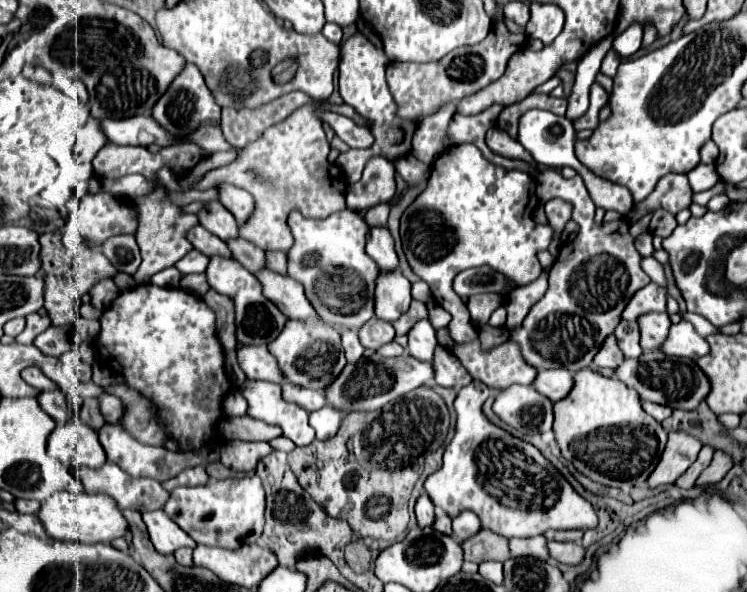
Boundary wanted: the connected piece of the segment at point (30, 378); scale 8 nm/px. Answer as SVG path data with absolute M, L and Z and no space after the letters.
M30 366L30 368L22 370L22 378L24 378L24 382L26 382L26 384L30 384L30 386L32 386L32 388L36 388L36 390L58 389L58 386L56 386L54 382L50 382L50 380L40 372L40 368L36 368L36 366Z

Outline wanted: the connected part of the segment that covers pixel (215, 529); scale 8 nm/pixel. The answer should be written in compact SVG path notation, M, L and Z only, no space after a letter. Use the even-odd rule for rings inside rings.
M258 476L244 478L226 478L226 480L210 480L204 486L194 488L176 488L170 494L170 500L164 506L164 512L190 536L196 544L204 546L220 546L220 548L240 548L242 544L252 544L262 536L264 530L264 488Z

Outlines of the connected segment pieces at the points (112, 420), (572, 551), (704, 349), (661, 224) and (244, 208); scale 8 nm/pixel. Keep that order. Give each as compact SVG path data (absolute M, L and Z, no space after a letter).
M108 394L98 396L98 408L108 424L116 424L120 420L120 416L124 414L122 402L116 396L108 396Z
M548 542L548 554L560 564L580 564L584 558L584 548L576 542Z
M682 320L680 324L670 326L670 332L668 332L664 344L660 346L660 352L664 352L666 356L698 360L700 356L708 354L710 348L708 348L708 342L694 330L694 326L686 320Z
M656 210L652 214L652 220L650 220L650 226L648 230L654 234L654 236L660 236L660 238L666 238L674 232L674 228L678 226L676 218L670 214L670 212L664 212L664 210Z
M218 184L216 188L218 188L218 202L228 212L232 212L238 224L244 224L254 210L254 198L246 190L230 184Z

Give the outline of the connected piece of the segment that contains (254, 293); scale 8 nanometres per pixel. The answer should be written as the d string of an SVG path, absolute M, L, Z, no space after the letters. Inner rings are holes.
M210 256L210 264L206 268L208 284L234 300L236 304L236 336L238 344L270 344L284 328L286 316L268 300L264 298L258 280L252 272L248 272L238 260L224 260L222 256Z

